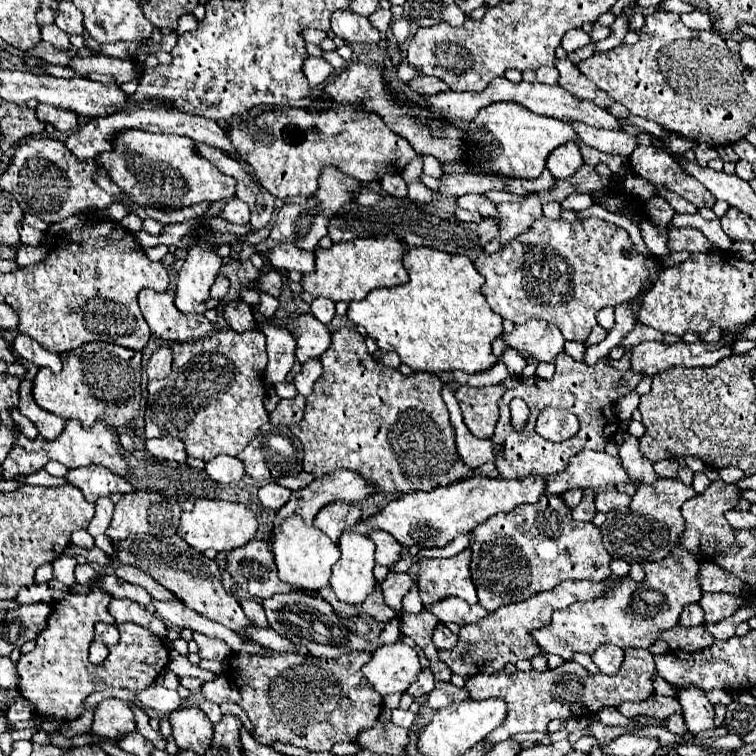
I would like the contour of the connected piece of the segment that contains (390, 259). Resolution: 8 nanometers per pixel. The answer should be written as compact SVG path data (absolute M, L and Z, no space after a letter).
M370 236L352 242L338 242L330 248L316 248L316 272L302 278L304 302L312 302L318 296L330 298L332 302L362 300L368 292L380 286L402 286L408 282L408 272L402 264L406 244L398 242L396 236Z

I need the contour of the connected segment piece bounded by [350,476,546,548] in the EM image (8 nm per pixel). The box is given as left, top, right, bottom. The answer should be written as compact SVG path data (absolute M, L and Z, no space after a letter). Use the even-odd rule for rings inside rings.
M474 476L470 480L462 480L450 486L434 488L432 492L404 494L392 500L390 504L386 504L380 512L368 516L366 520L360 520L350 530L364 536L368 536L372 530L384 530L392 534L404 548L410 548L412 544L420 544L420 548L446 546L456 536L474 530L478 524L486 522L496 512L510 512L520 504L536 502L546 490L546 482L542 480L544 480L542 476L526 476L518 480ZM418 528L420 528L420 538L416 538Z

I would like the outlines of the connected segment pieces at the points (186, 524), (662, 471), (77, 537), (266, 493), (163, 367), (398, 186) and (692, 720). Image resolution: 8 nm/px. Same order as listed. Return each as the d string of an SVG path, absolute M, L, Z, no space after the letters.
M198 498L194 510L184 512L178 524L178 536L186 540L190 546L194 546L194 550L198 552L204 552L208 548L214 548L216 552L228 552L240 548L256 536L256 530L258 530L258 520L248 506L224 500L208 500L208 498Z
M658 460L654 470L660 478L676 478L678 476L678 462L676 460Z
M76 530L72 532L72 544L80 548L94 548L94 538L86 530Z
M268 482L264 484L260 490L258 490L258 498L262 502L264 508L270 508L270 510L278 510L282 508L288 500L290 500L290 490L276 484L276 482Z
M160 346L150 356L146 364L146 374L150 380L164 380L170 374L170 366L172 366L172 352L170 348Z
M390 174L390 176L384 176L380 180L382 188L392 194L392 196L406 196L406 182L402 180L400 174Z
M686 688L678 700L682 704L682 716L688 732L700 734L714 730L714 708L700 688Z

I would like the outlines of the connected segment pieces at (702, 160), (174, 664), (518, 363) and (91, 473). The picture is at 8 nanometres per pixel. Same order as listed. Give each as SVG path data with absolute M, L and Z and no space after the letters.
M696 144L696 146L694 146L694 152L696 152L696 162L702 164L704 168L708 166L708 160L712 160L712 158L718 156L716 148L710 146L710 144Z
M170 652L168 668L170 668L178 678L194 676L194 678L200 678L200 680L204 680L204 682L214 680L214 672L204 670L204 668L200 668L200 666L196 666L196 664L190 664L190 660L188 660L186 656L180 656L178 652Z
M506 348L502 352L502 362L506 364L506 368L508 368L508 372L512 376L520 376L522 370L524 370L524 366L526 366L524 356L520 352L514 352L514 348Z
M102 466L74 468L66 474L66 478L68 478L68 484L82 490L82 494L88 502L96 502L98 498L112 496L116 492L120 492L120 494L136 492L136 488L124 476L118 476Z

